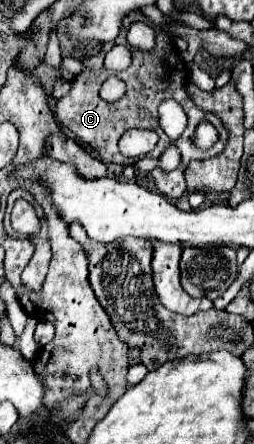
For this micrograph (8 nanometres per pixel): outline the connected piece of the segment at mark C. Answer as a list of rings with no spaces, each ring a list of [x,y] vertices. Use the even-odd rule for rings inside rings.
[[[158,30],[156,34],[156,46],[152,48],[152,56],[132,56],[132,66],[120,74],[116,74],[118,78],[122,78],[126,82],[126,94],[124,98],[116,100],[114,104],[108,104],[104,102],[100,96],[98,96],[98,90],[104,82],[104,78],[110,76],[110,70],[104,68],[104,56],[110,48],[100,48],[98,54],[98,60],[90,60],[90,70],[84,70],[82,74],[78,74],[74,80],[72,80],[72,90],[58,100],[56,104],[56,118],[60,124],[68,126],[68,130],[76,136],[76,140],[88,144],[102,162],[110,164],[110,152],[118,152],[118,140],[122,138],[122,132],[126,132],[128,128],[146,128],[146,130],[154,130],[160,140],[156,144],[156,150],[150,152],[152,158],[160,158],[164,154],[164,150],[172,144],[172,140],[164,134],[164,130],[160,128],[158,124],[158,106],[162,100],[176,100],[186,116],[188,116],[188,126],[186,130],[182,132],[182,136],[176,140],[176,146],[180,150],[180,166],[172,172],[166,172],[162,168],[158,168],[158,180],[156,180],[156,168],[150,172],[150,180],[154,180],[156,188],[168,196],[168,198],[180,198],[186,190],[186,182],[184,182],[184,170],[186,170],[186,164],[192,162],[192,160],[204,160],[204,158],[210,158],[214,154],[218,154],[226,142],[228,142],[228,134],[226,134],[226,128],[222,126],[222,122],[214,116],[214,114],[206,114],[202,112],[200,108],[196,108],[192,104],[192,100],[188,98],[186,94],[186,82],[188,82],[188,72],[186,72],[186,66],[182,64],[176,48],[170,44],[170,38],[164,30]],[[144,68],[144,76],[140,76],[140,70]],[[200,122],[210,122],[216,130],[218,130],[218,142],[208,148],[208,150],[200,150],[194,146],[194,134],[196,134],[196,126]]]

